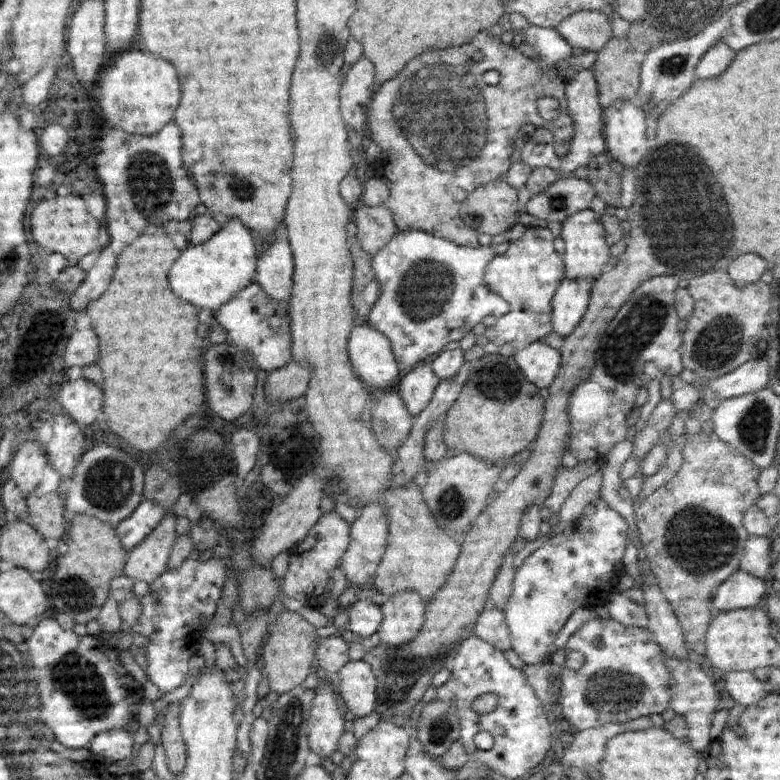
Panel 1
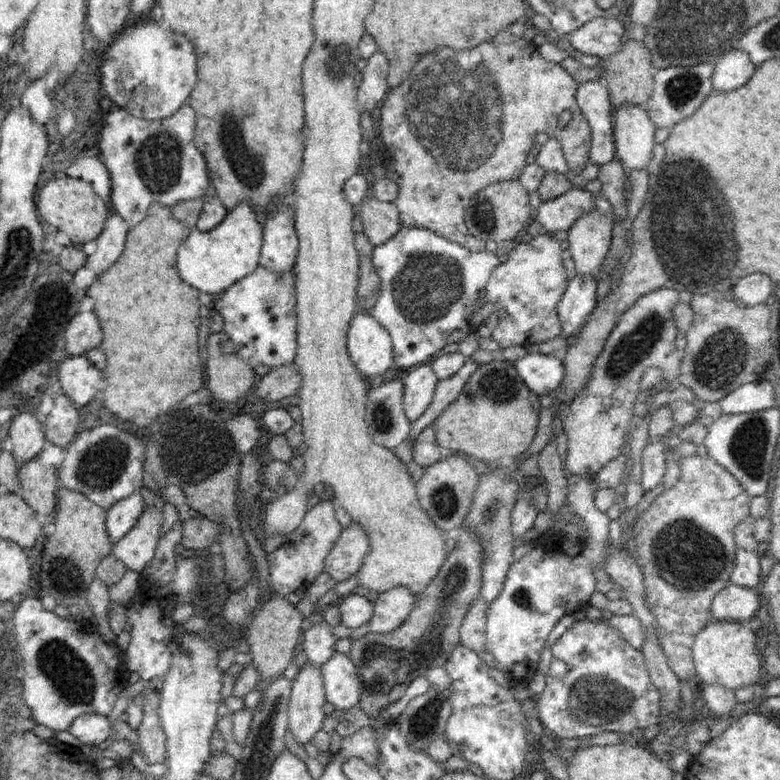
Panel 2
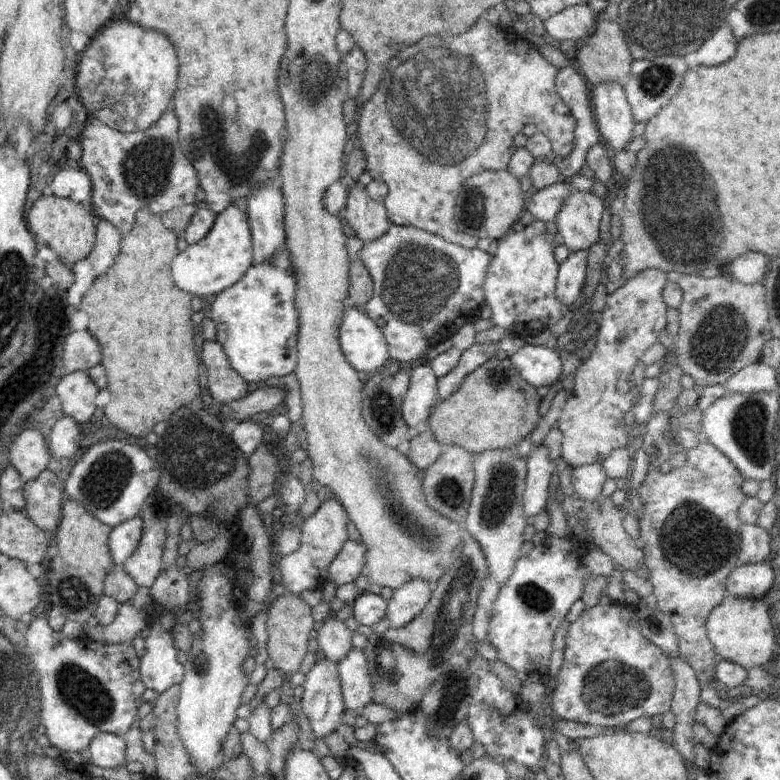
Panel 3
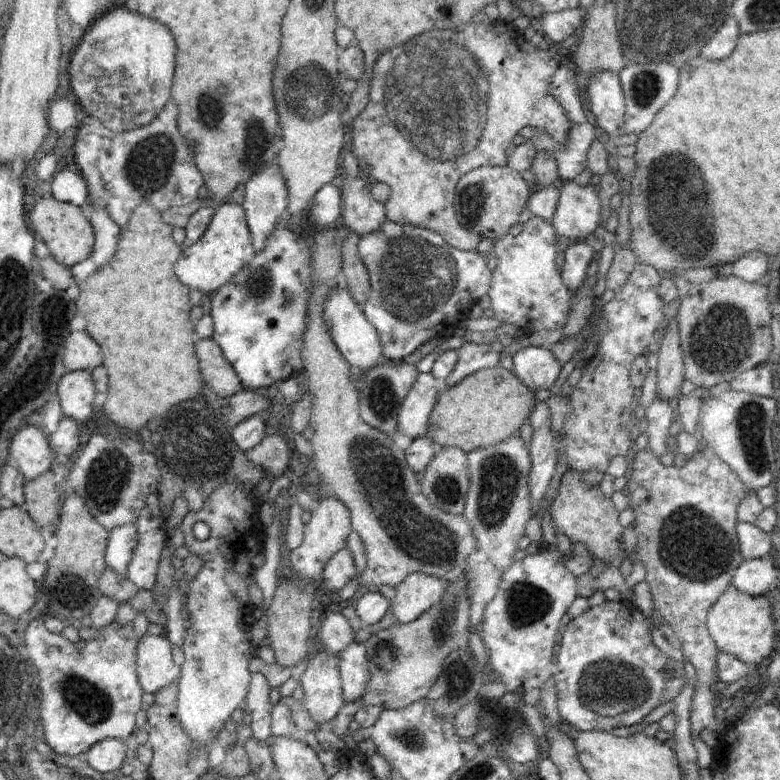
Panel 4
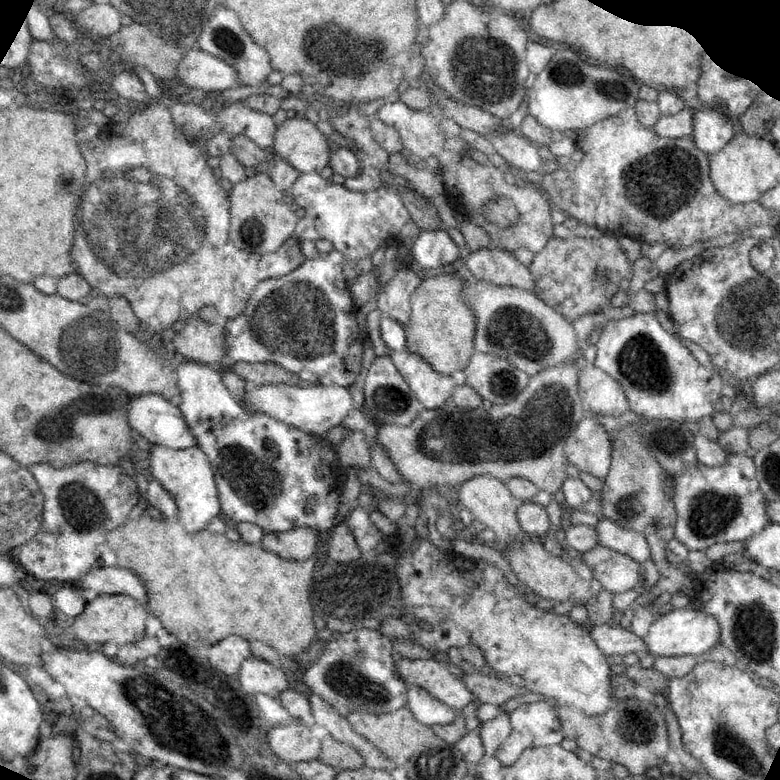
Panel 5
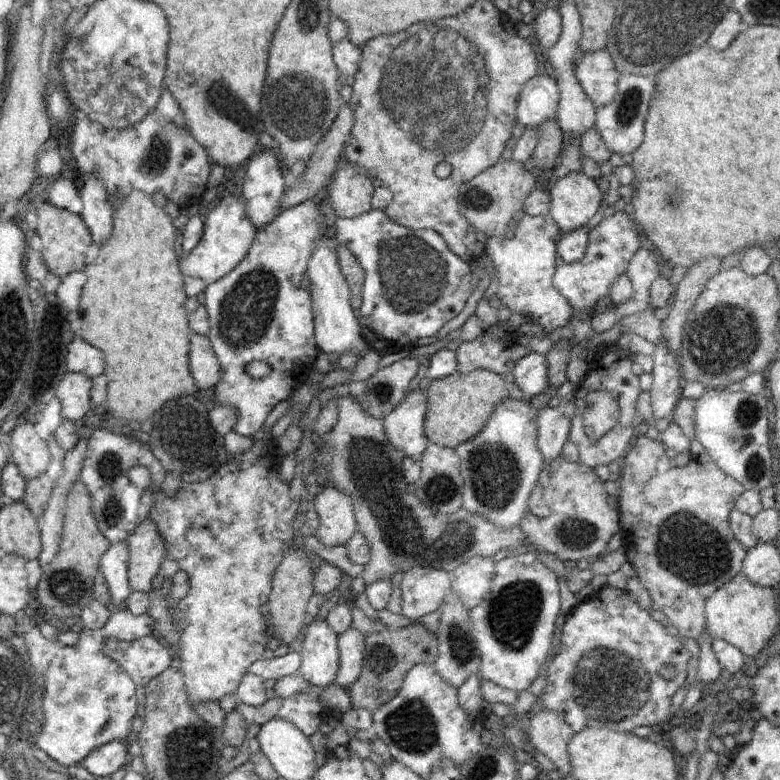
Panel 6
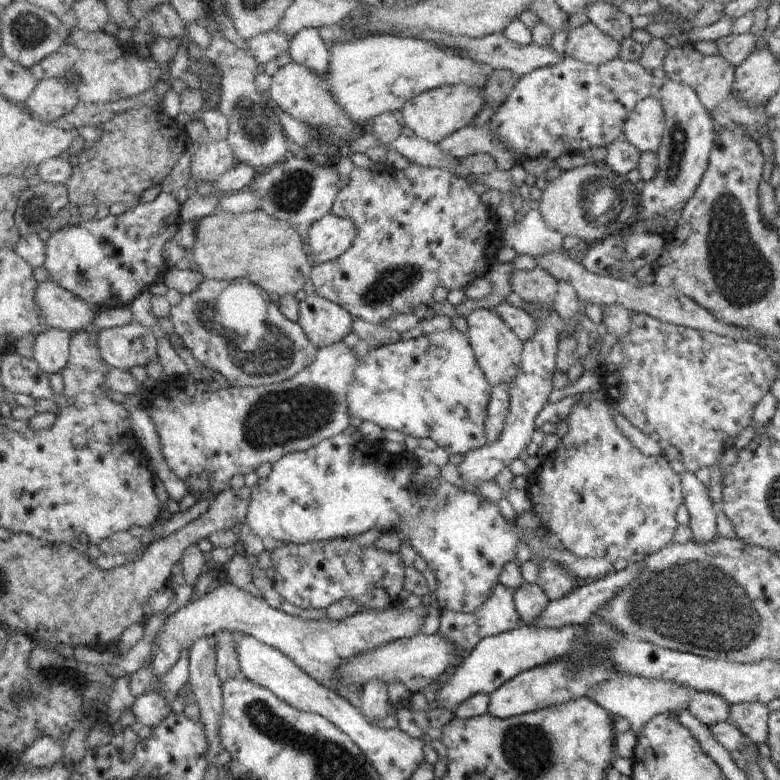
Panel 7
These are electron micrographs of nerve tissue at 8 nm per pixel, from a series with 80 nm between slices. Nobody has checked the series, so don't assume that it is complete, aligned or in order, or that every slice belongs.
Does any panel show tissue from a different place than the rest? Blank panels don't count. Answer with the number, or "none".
7

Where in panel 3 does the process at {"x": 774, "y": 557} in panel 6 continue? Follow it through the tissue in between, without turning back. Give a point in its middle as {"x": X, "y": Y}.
{"x": 752, "y": 581}

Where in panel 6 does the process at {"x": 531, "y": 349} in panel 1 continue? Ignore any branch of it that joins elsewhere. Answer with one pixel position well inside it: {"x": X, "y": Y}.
{"x": 531, "y": 373}

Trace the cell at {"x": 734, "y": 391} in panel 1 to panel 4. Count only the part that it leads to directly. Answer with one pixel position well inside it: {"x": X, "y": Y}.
{"x": 758, "y": 382}

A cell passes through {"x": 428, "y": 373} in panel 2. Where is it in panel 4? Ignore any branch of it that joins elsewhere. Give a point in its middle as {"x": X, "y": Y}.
{"x": 415, "y": 413}

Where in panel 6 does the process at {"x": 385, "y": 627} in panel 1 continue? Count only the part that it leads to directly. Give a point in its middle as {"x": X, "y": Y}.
{"x": 424, "y": 590}

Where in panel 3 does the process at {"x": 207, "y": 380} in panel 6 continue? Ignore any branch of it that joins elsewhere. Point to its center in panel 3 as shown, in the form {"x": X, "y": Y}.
{"x": 226, "y": 385}

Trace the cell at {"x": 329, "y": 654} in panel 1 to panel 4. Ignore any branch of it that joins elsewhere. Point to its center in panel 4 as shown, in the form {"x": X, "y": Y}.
{"x": 336, "y": 634}

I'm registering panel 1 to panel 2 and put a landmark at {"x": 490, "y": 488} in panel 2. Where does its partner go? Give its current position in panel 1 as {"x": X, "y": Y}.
{"x": 495, "y": 482}

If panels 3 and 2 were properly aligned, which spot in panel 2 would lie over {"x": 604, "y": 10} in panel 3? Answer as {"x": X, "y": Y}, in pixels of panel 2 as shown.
{"x": 625, "y": 23}

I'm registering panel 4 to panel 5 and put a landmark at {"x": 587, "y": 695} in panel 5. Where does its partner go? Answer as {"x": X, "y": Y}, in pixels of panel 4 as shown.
{"x": 196, "y": 697}

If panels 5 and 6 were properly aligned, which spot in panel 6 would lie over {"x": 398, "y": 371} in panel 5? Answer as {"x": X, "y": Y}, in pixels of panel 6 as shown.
{"x": 411, "y": 389}

